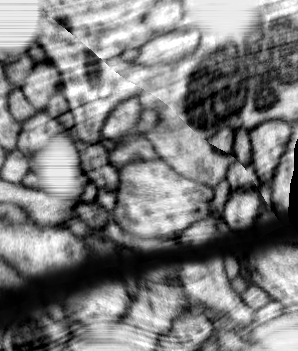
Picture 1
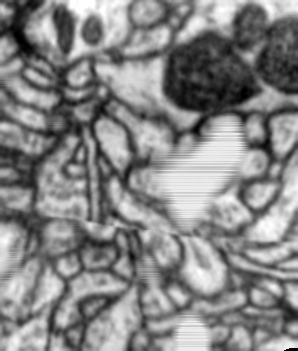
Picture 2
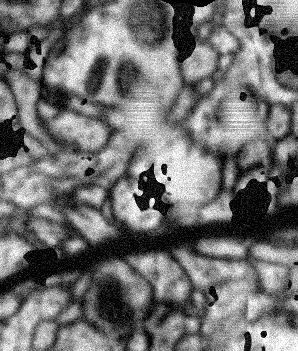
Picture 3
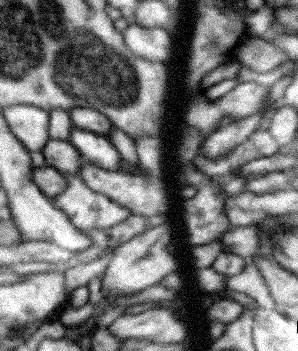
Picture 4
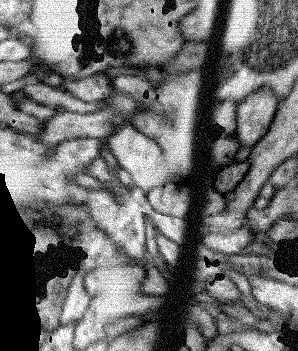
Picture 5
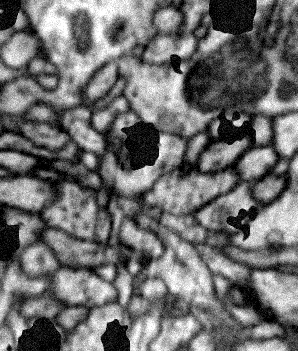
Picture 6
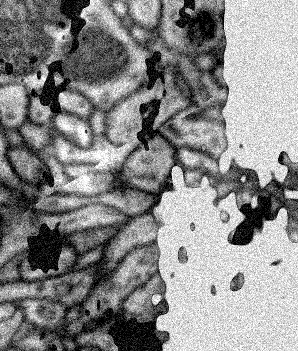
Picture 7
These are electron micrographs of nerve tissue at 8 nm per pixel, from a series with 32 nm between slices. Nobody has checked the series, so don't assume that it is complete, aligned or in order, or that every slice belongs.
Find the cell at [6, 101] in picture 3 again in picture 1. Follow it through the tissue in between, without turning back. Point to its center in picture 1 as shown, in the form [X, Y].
[47, 80]

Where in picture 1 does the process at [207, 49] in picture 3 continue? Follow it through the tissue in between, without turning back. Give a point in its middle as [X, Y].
[164, 15]

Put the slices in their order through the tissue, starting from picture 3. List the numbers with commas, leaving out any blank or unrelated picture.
3, 7, 5, 2, 4, 6, 1

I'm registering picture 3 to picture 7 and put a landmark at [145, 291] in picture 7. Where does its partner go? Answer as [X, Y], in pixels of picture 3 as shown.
[129, 276]

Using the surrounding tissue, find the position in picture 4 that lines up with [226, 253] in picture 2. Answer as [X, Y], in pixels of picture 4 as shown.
[112, 247]

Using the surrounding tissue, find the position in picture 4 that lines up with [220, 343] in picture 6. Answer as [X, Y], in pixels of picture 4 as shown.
[91, 346]

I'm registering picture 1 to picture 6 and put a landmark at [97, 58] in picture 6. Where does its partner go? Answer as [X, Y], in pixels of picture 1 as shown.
[110, 95]

